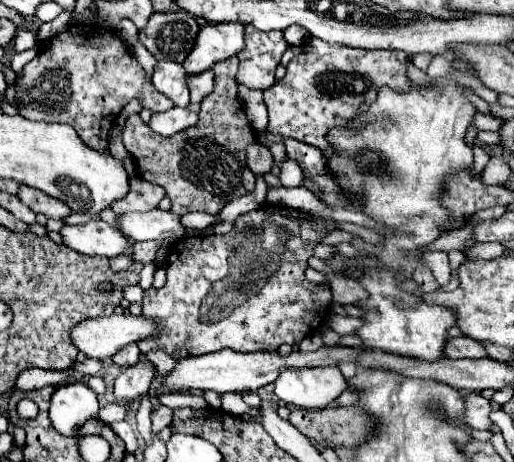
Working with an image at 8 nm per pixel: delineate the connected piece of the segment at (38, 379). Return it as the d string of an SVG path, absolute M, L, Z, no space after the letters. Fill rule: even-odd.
M30 368L18 376L16 388L18 390L38 390L38 388L44 388L48 384L62 386L64 382L70 382L70 376L65 371Z

